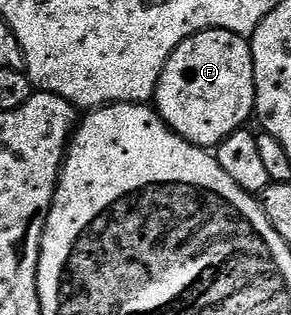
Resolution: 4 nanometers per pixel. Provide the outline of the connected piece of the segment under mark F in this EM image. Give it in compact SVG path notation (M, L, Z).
M203 30L189 36L169 56L155 89L153 106L164 124L189 144L204 148L219 146L225 136L244 129L255 112L255 65L250 41L228 30Z

